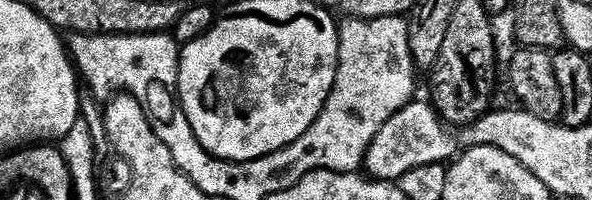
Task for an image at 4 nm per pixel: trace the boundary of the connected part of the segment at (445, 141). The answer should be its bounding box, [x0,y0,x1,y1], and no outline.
[364,99,458,182]

